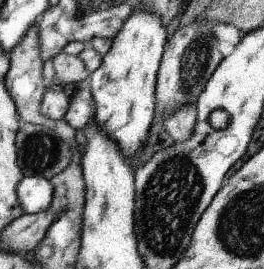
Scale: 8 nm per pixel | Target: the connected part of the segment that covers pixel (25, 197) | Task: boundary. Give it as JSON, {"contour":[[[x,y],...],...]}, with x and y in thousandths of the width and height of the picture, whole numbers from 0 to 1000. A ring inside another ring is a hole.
{"contour":[[[91,654],[68,680],[64,732],[91,792],[133,796],[189,773],[205,740],[205,695],[174,662]]]}

